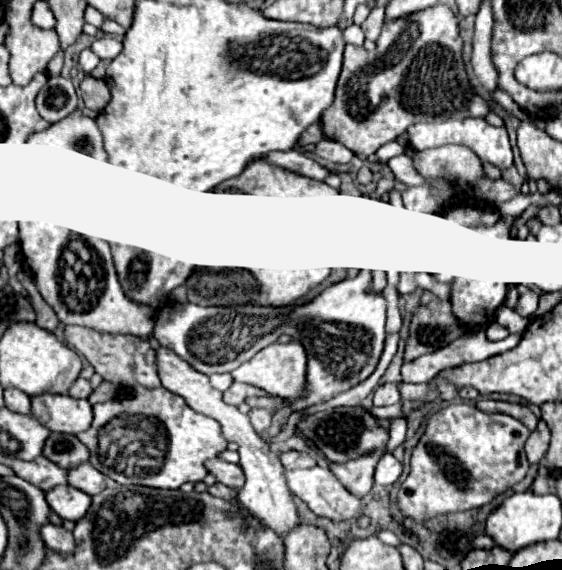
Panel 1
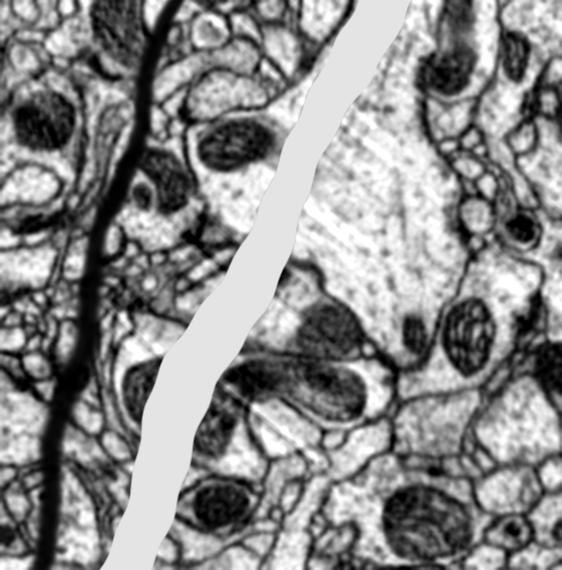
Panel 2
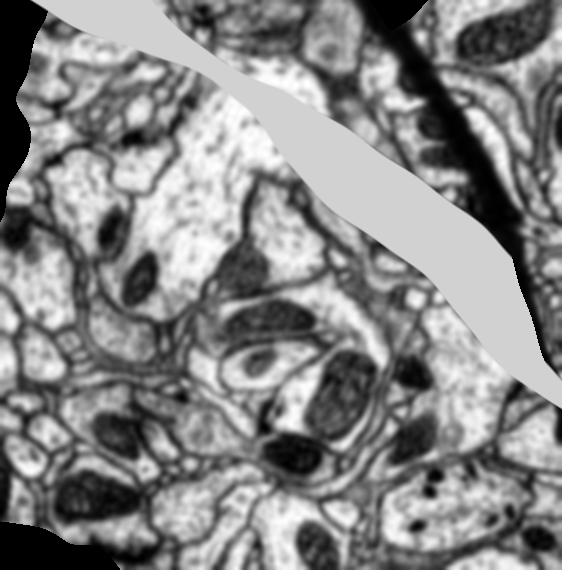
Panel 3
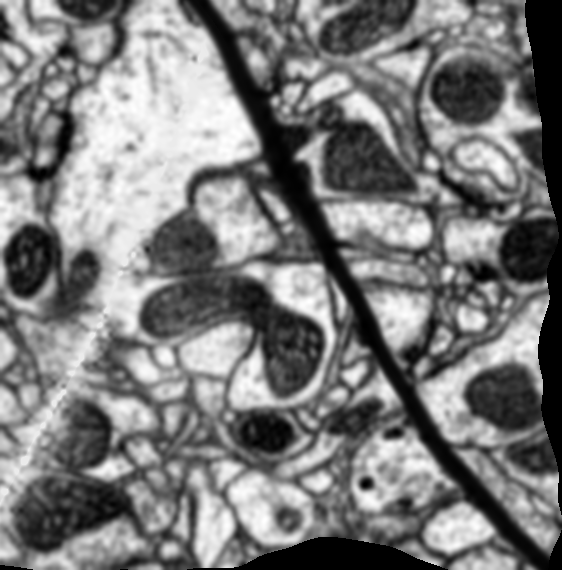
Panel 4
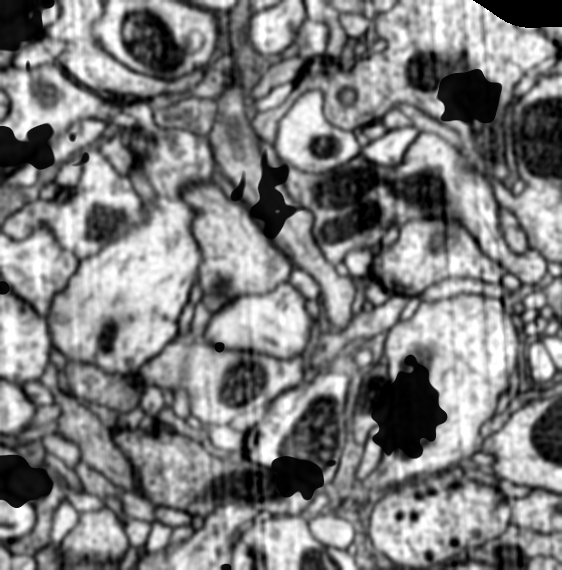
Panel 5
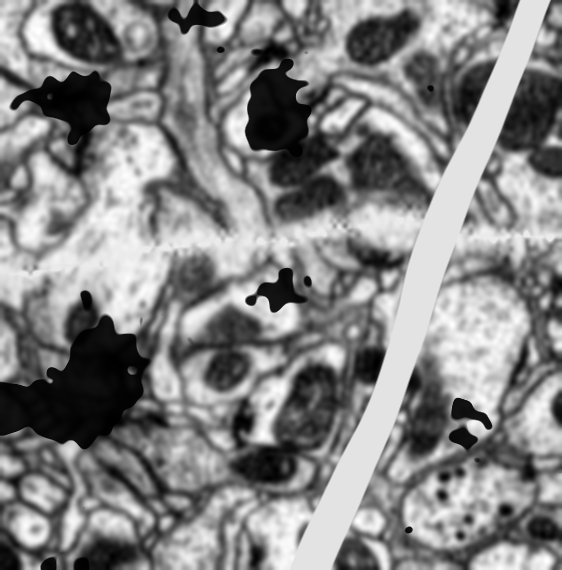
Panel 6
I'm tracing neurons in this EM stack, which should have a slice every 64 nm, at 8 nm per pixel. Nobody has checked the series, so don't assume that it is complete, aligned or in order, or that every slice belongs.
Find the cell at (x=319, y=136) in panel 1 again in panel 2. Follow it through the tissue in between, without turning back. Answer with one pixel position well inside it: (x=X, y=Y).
(x=211, y=234)

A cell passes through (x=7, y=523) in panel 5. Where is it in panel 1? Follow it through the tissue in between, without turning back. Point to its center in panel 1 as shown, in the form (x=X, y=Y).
(x=69, y=504)

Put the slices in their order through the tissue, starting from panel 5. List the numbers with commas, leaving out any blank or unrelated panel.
5, 6, 3, 4, 2, 1

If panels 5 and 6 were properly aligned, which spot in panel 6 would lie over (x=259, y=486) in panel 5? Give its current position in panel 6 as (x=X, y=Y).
(x=255, y=468)

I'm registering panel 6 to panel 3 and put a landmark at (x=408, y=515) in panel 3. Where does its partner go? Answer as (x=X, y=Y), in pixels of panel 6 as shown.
(x=429, y=516)

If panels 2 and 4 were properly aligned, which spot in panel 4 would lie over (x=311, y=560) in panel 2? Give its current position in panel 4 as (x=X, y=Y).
(x=176, y=481)

